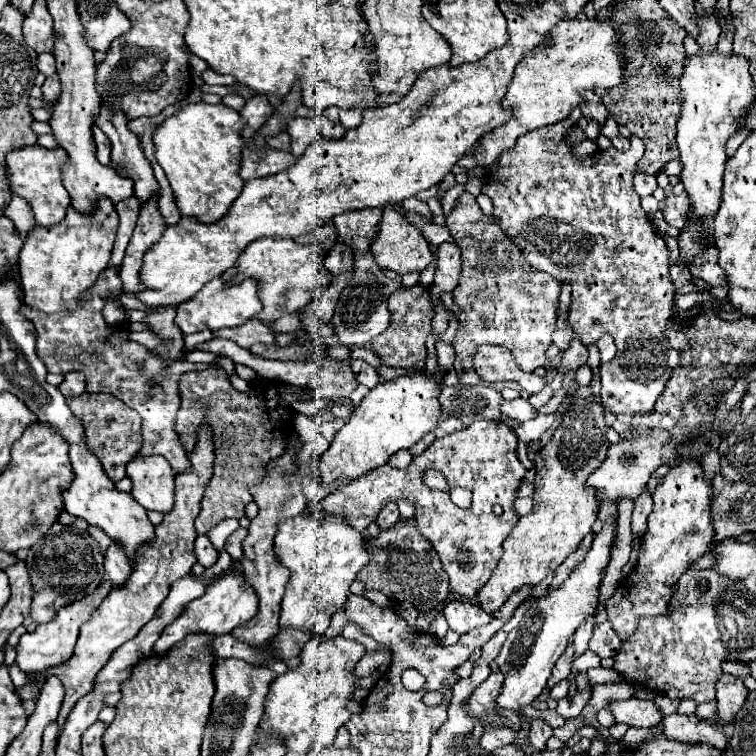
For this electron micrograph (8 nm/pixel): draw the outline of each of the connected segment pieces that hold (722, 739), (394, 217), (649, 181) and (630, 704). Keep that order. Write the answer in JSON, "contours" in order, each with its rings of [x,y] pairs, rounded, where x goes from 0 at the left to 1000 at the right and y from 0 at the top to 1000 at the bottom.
{"contours":[[[[886,946],[876,954],[878,975],[886,980],[899,980],[910,985],[942,985],[947,991],[960,991],[963,980],[955,964],[947,964],[944,956],[923,951],[918,946]]],[[[519,271],[508,274],[500,316],[492,321],[492,337],[495,337],[495,343],[497,343],[497,348],[503,353],[519,356],[519,358],[524,358],[529,364],[558,361],[577,343],[577,337],[571,335],[571,324],[561,316],[558,306],[550,298],[545,298],[537,290],[537,284],[529,282],[526,276],[521,276]]],[[[841,229],[839,231],[839,250],[847,261],[862,258],[868,253],[868,247],[870,247],[868,231],[854,231],[854,229]]],[[[847,925],[807,927],[804,938],[817,956],[828,956],[828,959],[839,959],[839,962],[865,962],[876,954],[876,948],[862,927],[847,927]]]]}

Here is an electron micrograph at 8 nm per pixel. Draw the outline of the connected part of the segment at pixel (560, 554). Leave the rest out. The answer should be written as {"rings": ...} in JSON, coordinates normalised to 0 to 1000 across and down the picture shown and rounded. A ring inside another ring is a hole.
{"rings":[[[757,509],[757,520],[749,525],[751,536],[741,552],[730,581],[712,597],[706,607],[706,671],[698,681],[688,684],[675,710],[667,716],[667,734],[653,753],[648,769],[632,782],[632,798],[653,811],[688,774],[712,774],[730,753],[741,750],[751,734],[757,734],[767,716],[780,705],[780,697],[791,681],[788,647],[775,642],[778,628],[802,607],[804,581],[799,560],[799,538],[786,525],[780,509]]]}

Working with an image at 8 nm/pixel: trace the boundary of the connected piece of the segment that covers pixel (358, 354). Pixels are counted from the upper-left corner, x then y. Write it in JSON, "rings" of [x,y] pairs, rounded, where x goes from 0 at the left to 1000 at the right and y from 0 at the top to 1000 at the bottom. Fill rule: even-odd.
{"rings":[[[471,459],[468,460],[468,463],[464,463],[463,476],[468,475],[479,475],[496,487],[505,480],[495,466],[475,459]]]}

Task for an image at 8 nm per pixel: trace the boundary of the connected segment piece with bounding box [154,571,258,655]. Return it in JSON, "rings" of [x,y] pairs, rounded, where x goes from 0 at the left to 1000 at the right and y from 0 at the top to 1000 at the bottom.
{"rings":[[[304,758],[294,766],[288,766],[283,774],[278,774],[272,779],[272,784],[257,795],[251,795],[243,808],[238,811],[238,816],[233,821],[228,821],[212,840],[212,845],[204,851],[204,864],[206,866],[217,866],[220,861],[225,861],[235,848],[241,848],[249,837],[280,837],[280,840],[299,840],[304,837],[312,827],[320,827],[325,821],[331,821],[331,816],[336,816],[336,811],[341,811],[341,790],[336,790],[336,779],[331,779],[331,774],[325,774],[325,766],[320,763],[320,758]]]}

